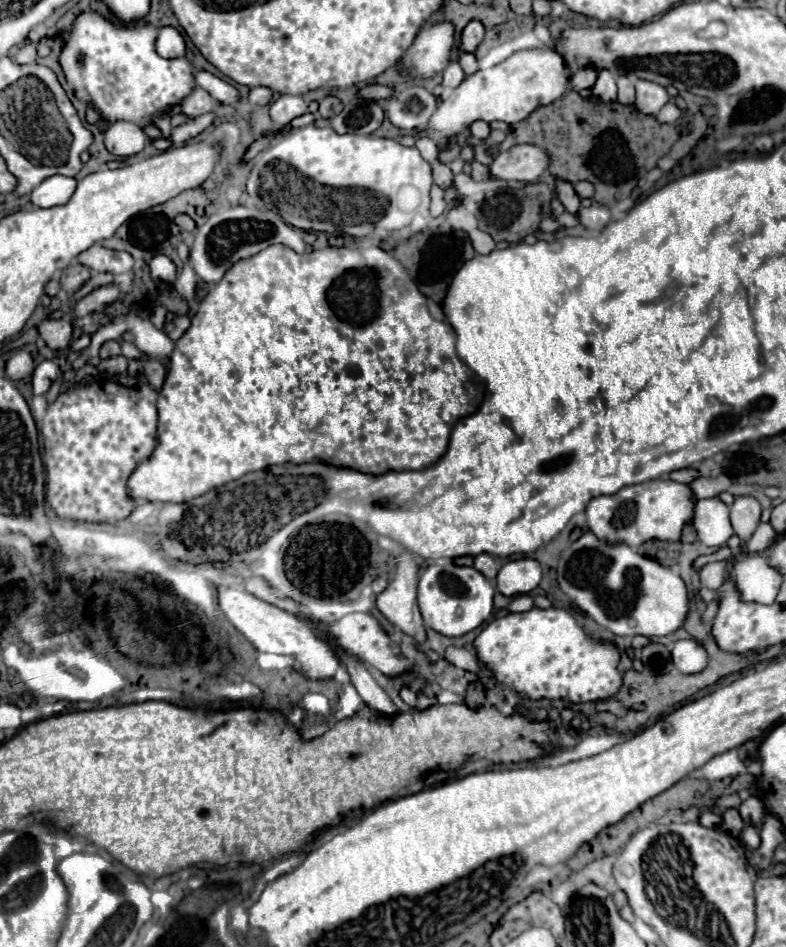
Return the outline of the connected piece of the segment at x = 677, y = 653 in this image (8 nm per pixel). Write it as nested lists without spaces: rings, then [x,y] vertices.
[[[696,639],[676,641],[672,647],[672,659],[676,669],[686,675],[700,673],[708,665],[708,653]]]

